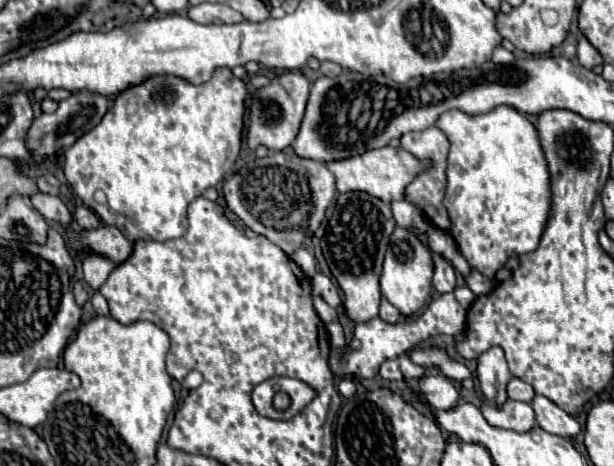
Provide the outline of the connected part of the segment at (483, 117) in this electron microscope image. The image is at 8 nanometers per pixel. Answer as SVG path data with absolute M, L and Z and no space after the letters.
M498 106L492 112L468 116L460 110L444 112L436 126L448 136L450 152L446 162L446 198L444 206L450 216L450 234L472 268L480 274L494 278L496 270L502 268L508 258L518 258L536 250L544 226L548 224L552 190L550 170L540 146L536 126L518 110L510 106Z

